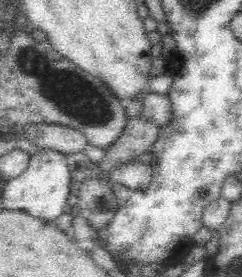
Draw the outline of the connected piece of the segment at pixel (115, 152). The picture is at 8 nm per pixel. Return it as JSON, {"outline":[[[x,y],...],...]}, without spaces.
{"outline":[[[141,114],[129,118],[120,136],[104,149],[104,158],[97,163],[102,171],[112,171],[121,164],[137,162],[140,154],[150,152],[158,138],[159,126],[140,117]]]}

